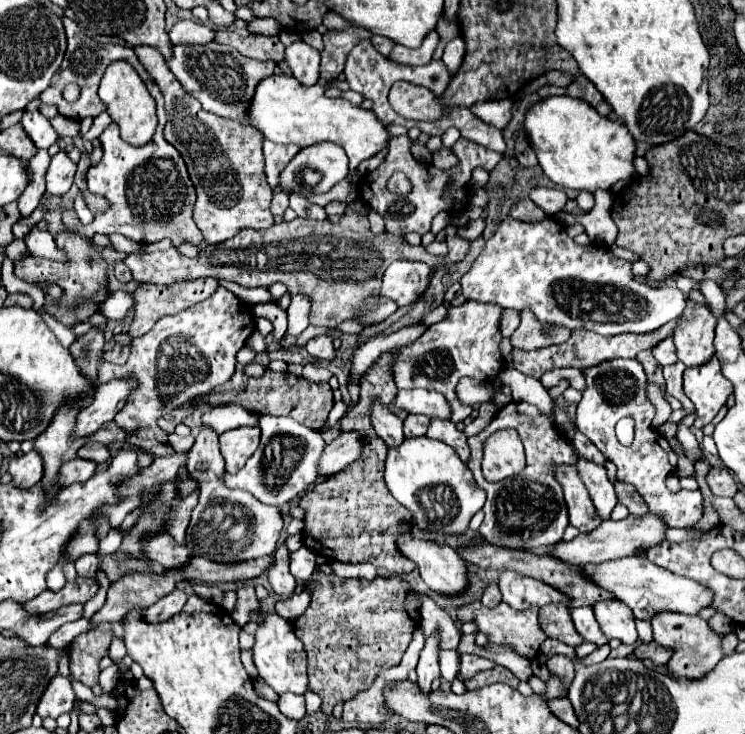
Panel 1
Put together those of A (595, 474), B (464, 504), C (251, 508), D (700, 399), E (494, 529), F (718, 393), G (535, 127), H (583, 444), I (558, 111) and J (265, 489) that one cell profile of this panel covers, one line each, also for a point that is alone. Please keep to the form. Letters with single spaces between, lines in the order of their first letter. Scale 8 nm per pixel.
A
B
C
D F
E
G I
H
J

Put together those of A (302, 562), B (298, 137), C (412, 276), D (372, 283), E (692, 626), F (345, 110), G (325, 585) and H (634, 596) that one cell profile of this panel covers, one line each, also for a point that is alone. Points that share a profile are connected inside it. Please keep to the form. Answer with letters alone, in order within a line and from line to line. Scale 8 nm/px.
A
B F
C
D
E
G
H

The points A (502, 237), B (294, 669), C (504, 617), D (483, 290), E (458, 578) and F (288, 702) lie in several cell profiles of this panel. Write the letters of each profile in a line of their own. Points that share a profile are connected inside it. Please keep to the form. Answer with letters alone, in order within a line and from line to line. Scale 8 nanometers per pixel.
A D
B
C
E
F

